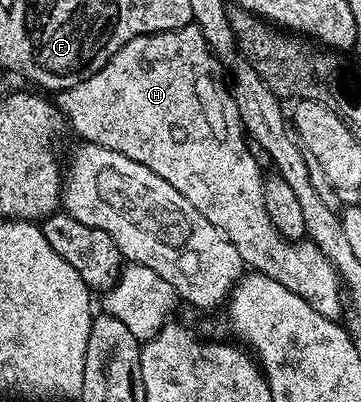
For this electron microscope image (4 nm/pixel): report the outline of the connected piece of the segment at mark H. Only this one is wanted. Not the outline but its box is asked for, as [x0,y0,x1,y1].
[55,23,343,320]

